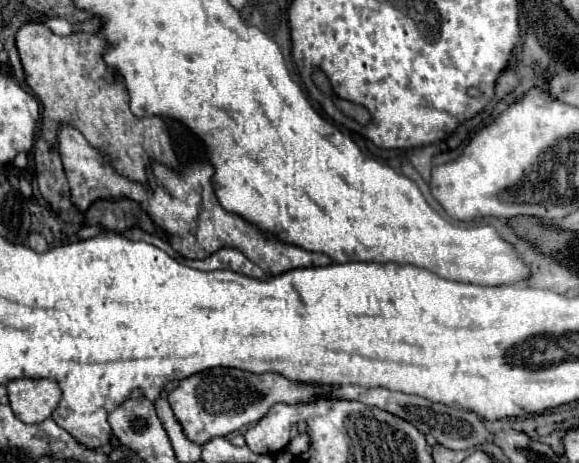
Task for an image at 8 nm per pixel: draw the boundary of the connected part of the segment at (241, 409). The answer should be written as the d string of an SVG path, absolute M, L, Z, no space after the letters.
M218 367L182 379L180 385L168 395L168 403L178 423L182 425L186 437L198 445L204 445L214 437L224 437L244 425L260 421L274 403L308 401L320 393L322 393L320 387L316 387L316 391L306 385L298 387L296 383L288 381L278 373L254 375L240 369Z

